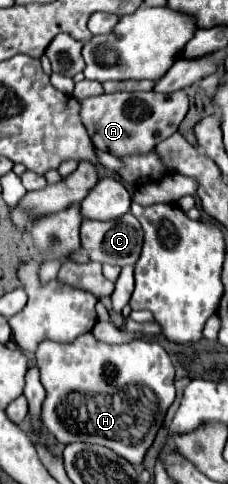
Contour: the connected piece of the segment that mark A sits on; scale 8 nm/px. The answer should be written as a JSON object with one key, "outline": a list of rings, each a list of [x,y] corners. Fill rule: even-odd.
{"outline":[[[176,90],[170,94],[158,92],[114,92],[100,94],[78,100],[80,118],[86,126],[90,140],[102,152],[110,152],[116,158],[126,158],[132,154],[146,156],[156,148],[162,140],[172,136],[182,118],[188,112],[188,96],[184,90]]]}

